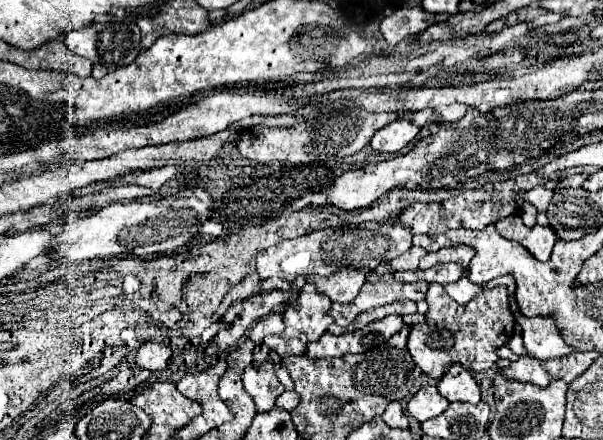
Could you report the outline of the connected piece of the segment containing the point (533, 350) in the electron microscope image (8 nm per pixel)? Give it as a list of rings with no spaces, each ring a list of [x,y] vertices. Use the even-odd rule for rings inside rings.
[[[520,316],[518,324],[522,326],[526,352],[536,360],[552,360],[576,352],[574,346],[566,344],[564,334],[554,324],[552,316],[536,316],[536,318]]]

